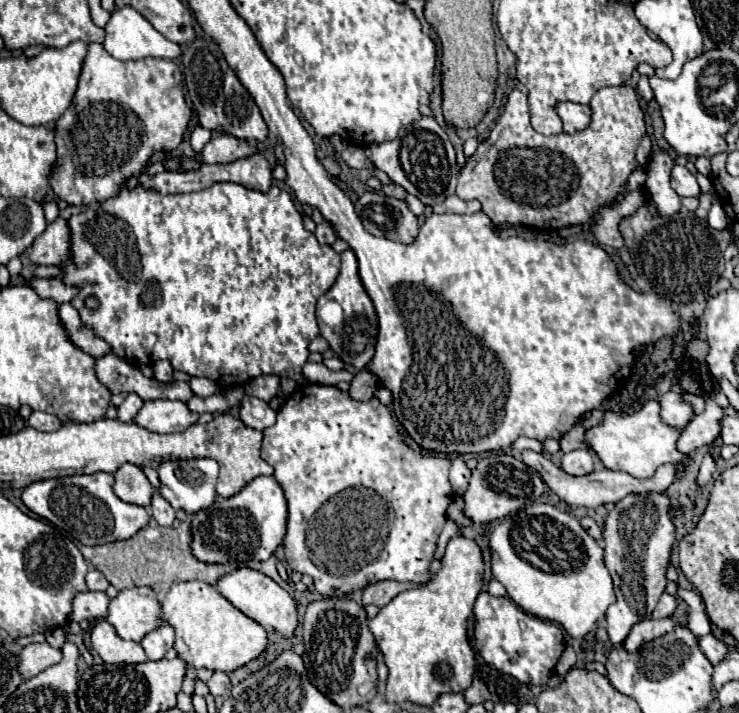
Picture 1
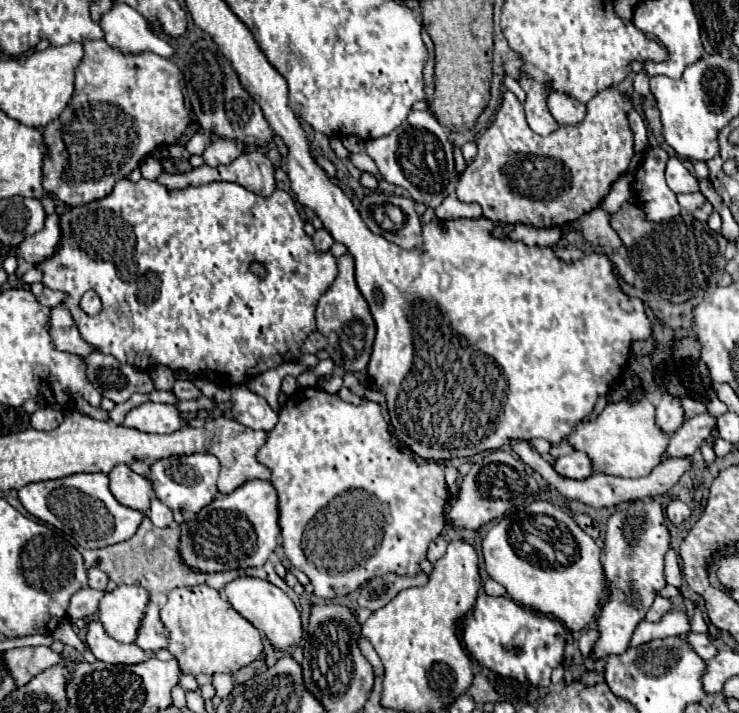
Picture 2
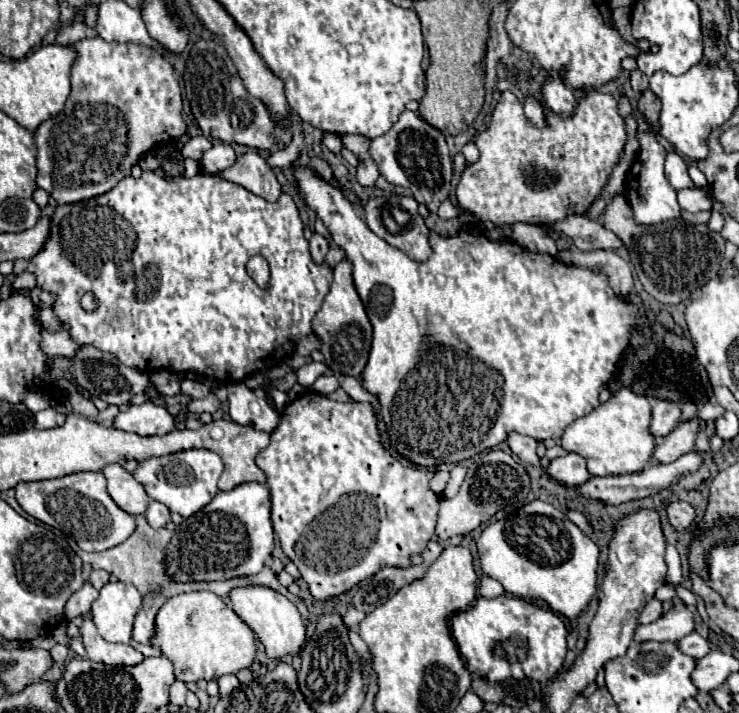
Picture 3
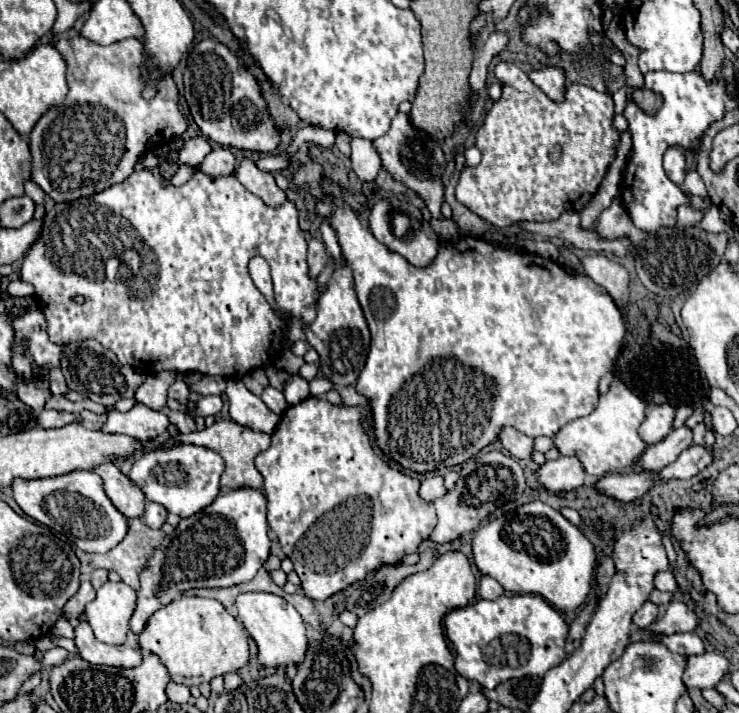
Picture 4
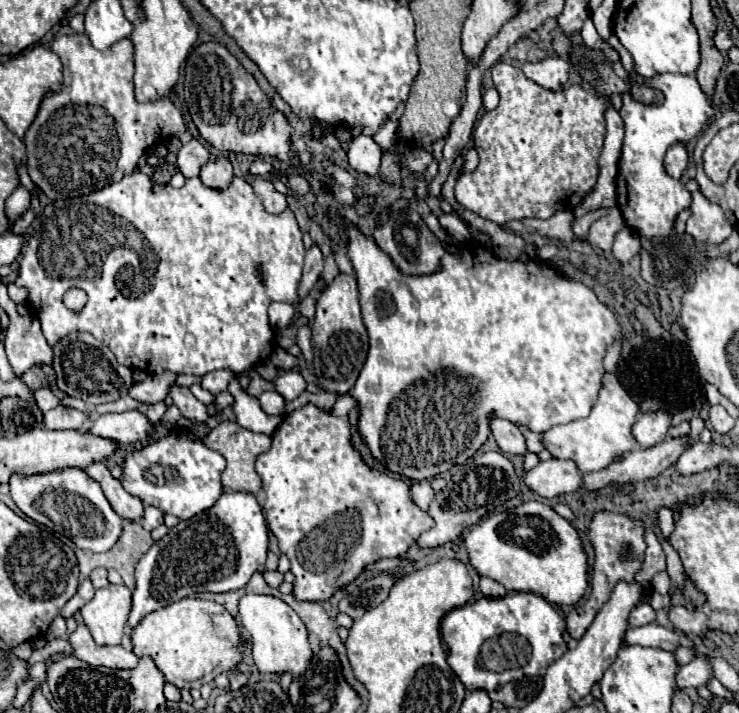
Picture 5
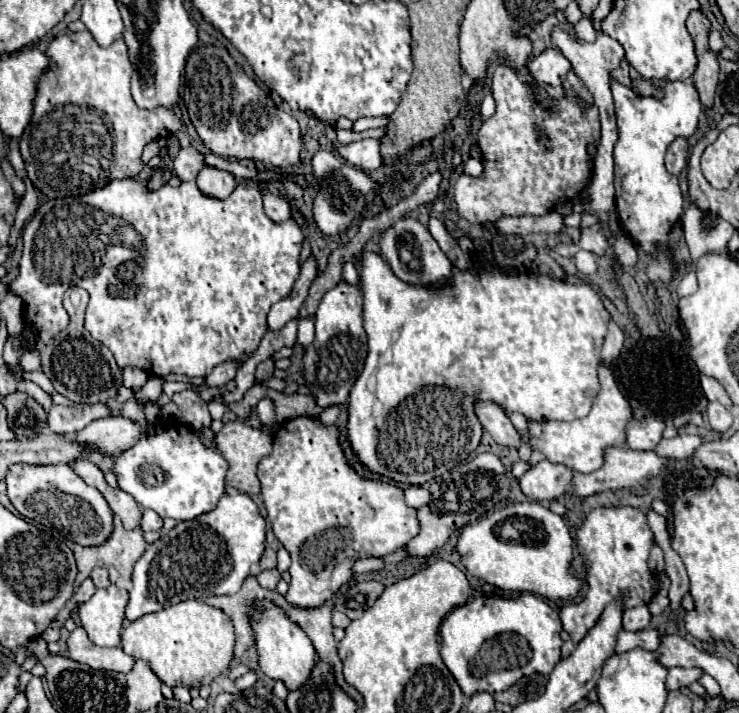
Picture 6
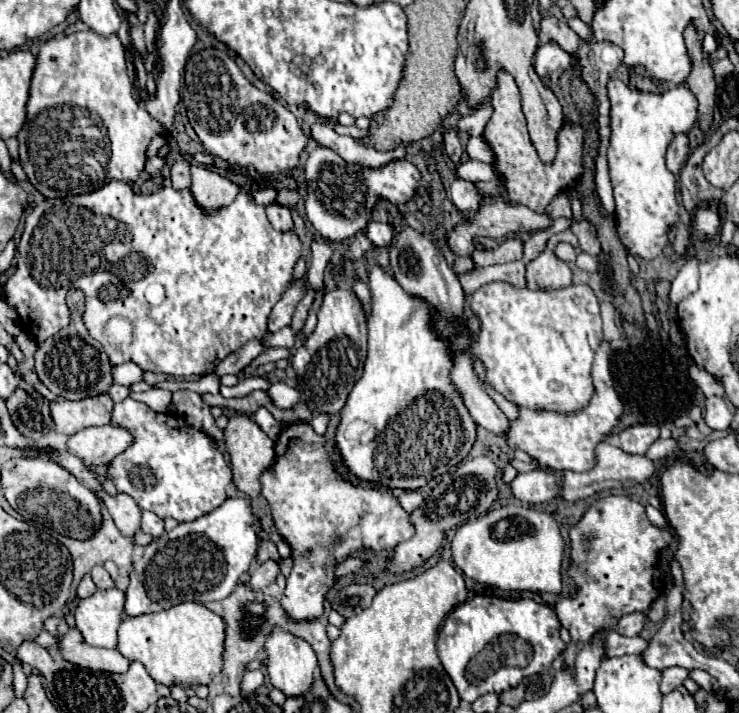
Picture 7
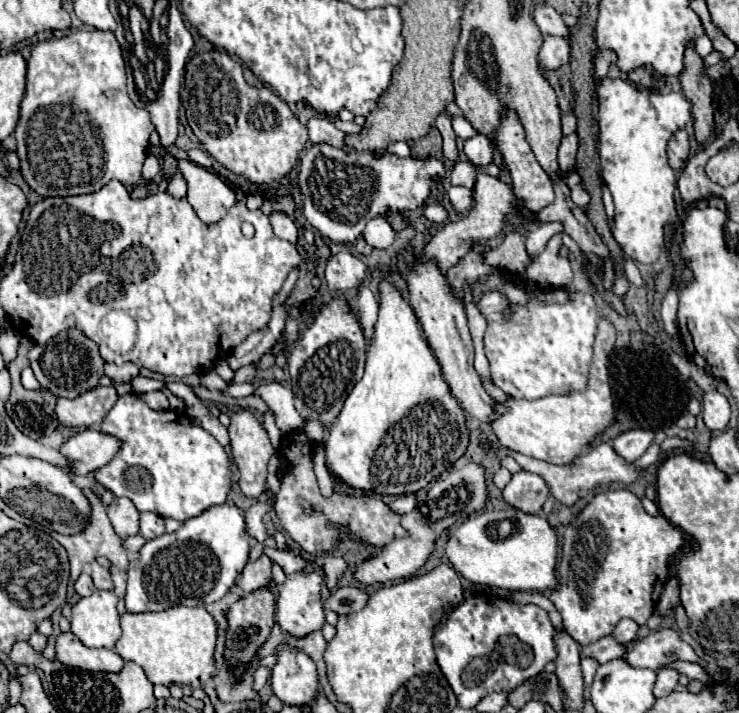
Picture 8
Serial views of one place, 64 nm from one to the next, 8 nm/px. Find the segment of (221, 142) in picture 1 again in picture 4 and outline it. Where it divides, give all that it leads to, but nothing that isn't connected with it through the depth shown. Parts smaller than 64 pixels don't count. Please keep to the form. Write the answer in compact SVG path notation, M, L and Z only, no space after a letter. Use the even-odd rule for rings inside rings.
M214 146L212 152L200 164L200 172L208 176L230 176L236 166L236 158L228 148Z

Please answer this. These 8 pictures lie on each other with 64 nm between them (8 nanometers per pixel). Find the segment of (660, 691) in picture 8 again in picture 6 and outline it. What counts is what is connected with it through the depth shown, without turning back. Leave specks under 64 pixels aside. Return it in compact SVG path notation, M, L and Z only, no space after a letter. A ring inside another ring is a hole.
M670 668L666 686L668 686L668 690L686 688L692 682L698 682L702 678L702 674L704 674L702 668Z

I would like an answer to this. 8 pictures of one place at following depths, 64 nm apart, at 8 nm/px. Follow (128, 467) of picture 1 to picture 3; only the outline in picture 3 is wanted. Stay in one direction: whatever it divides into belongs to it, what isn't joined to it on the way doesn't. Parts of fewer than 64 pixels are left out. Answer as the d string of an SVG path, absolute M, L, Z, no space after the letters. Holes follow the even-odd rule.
M110 464L102 470L102 474L108 480L108 494L122 510L130 514L146 512L150 498L144 492L144 486L130 472L126 472L120 464Z

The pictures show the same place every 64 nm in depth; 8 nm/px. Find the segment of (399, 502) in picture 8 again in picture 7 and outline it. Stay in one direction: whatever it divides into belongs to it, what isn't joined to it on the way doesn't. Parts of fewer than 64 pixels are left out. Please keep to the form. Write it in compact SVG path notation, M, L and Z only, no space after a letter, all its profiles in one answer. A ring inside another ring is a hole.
M396 490L394 494L398 496L398 500L400 500L400 504L402 504L402 508L406 512L414 512L424 502L424 498L422 498L422 494L418 490L416 492L400 492L400 490Z

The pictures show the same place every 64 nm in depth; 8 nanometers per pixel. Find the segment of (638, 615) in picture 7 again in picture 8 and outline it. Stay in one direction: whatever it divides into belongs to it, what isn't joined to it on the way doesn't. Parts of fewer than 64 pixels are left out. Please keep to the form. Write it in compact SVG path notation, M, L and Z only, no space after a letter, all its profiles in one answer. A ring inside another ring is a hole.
M624 618L624 620L620 620L618 622L618 626L614 628L614 638L618 640L618 642L630 642L630 640L634 640L636 638L636 632L638 632L638 624L634 622L634 620L630 620L630 618Z

